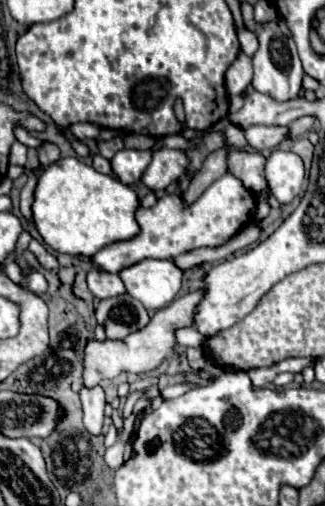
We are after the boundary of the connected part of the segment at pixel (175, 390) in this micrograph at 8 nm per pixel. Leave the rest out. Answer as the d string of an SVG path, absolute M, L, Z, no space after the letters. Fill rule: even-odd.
M176 384L176 386L166 386L166 388L162 388L160 390L160 396L164 398L164 400L172 400L172 398L176 398L176 396L180 396L180 394L184 394L188 388L194 388L192 384Z

